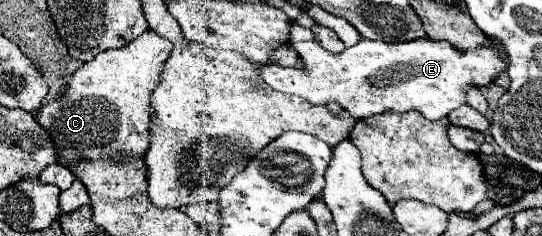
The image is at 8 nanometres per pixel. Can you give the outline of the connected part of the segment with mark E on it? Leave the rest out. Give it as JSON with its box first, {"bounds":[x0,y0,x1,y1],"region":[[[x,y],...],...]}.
{"bounds":[260,38,508,120],"region":[[[362,38],[356,46],[346,48],[342,54],[330,54],[316,42],[300,42],[292,44],[298,56],[304,60],[306,70],[296,70],[296,68],[284,68],[276,64],[268,64],[260,68],[260,78],[274,90],[278,92],[288,92],[288,94],[298,94],[312,104],[326,104],[330,100],[336,100],[344,110],[348,110],[352,116],[360,118],[370,118],[376,114],[384,112],[410,112],[416,110],[420,112],[426,120],[440,120],[448,116],[452,110],[460,108],[466,104],[466,90],[470,86],[482,88],[490,86],[496,78],[500,78],[506,68],[508,68],[508,58],[504,52],[504,44],[500,40],[490,38],[490,44],[470,48],[470,50],[460,50],[446,40],[430,40],[430,38],[420,38],[420,40],[410,40],[410,42],[380,42],[380,40],[366,40]]]}

